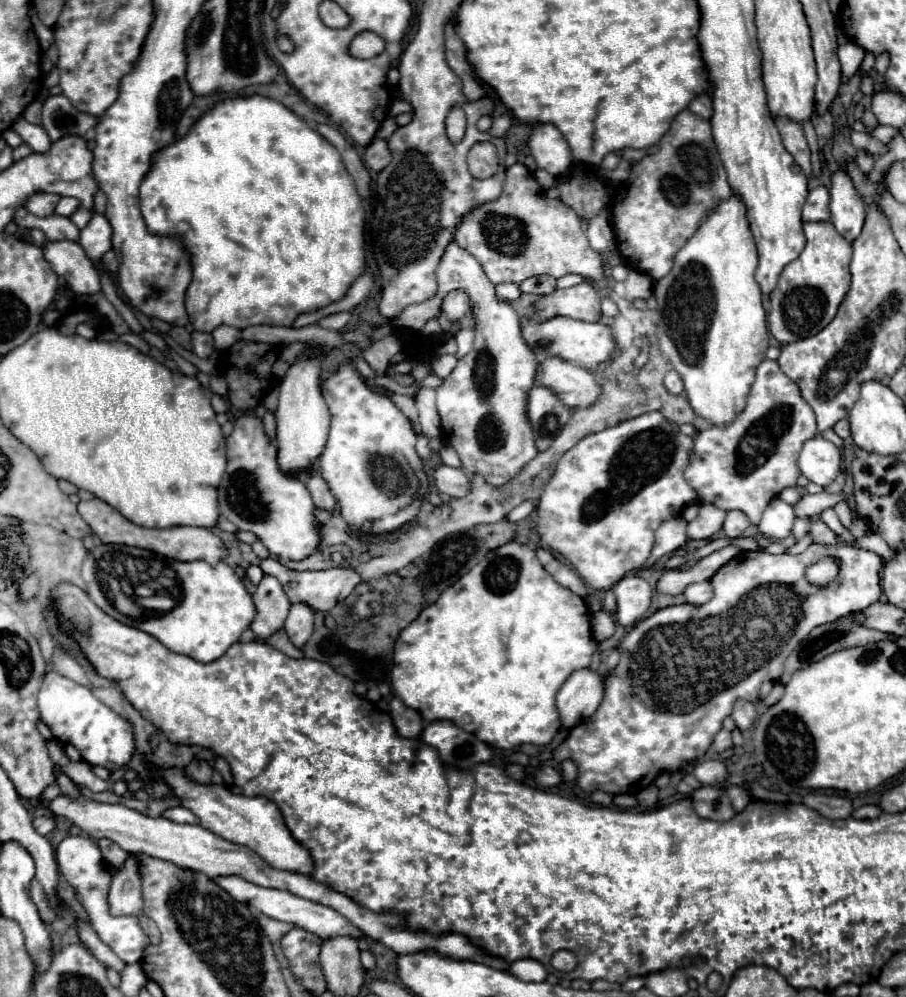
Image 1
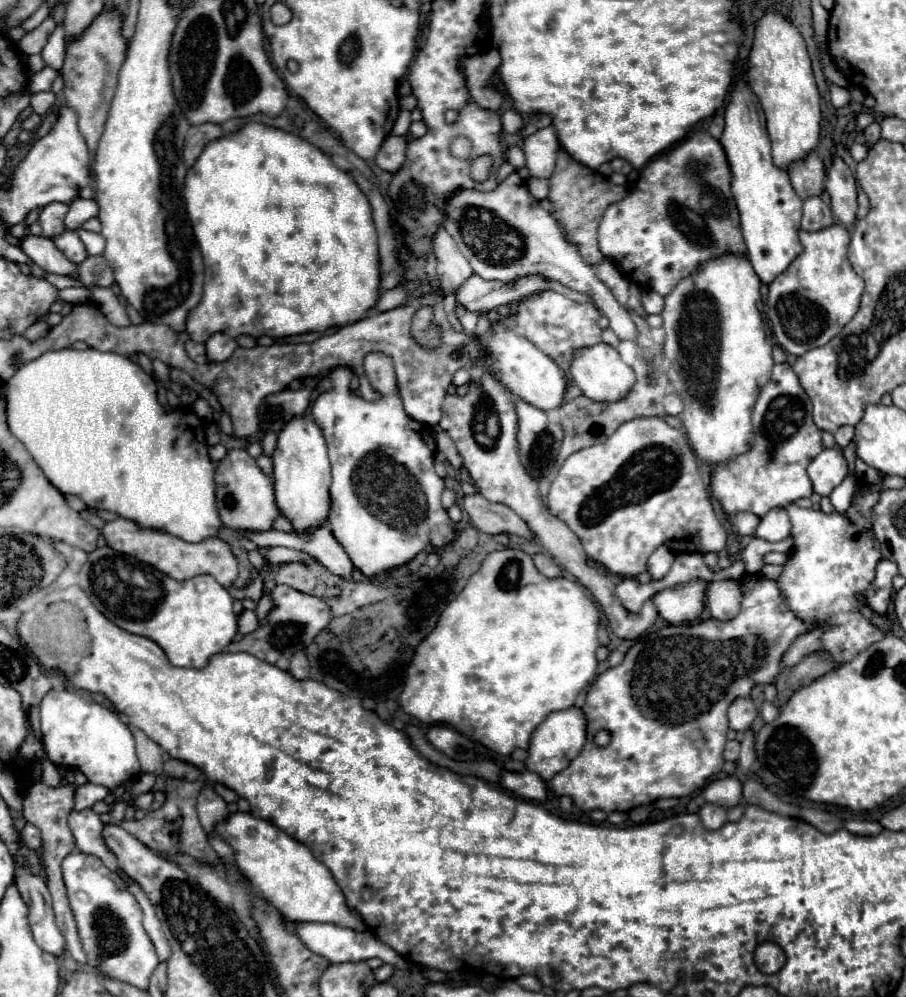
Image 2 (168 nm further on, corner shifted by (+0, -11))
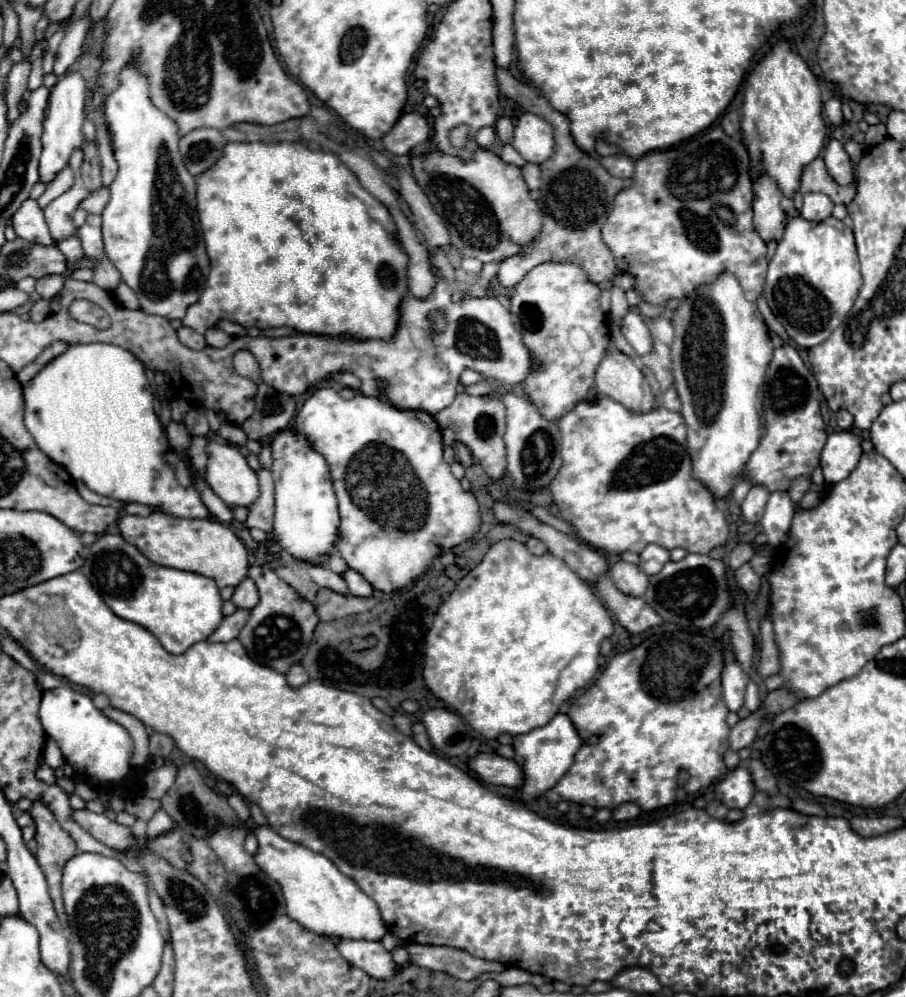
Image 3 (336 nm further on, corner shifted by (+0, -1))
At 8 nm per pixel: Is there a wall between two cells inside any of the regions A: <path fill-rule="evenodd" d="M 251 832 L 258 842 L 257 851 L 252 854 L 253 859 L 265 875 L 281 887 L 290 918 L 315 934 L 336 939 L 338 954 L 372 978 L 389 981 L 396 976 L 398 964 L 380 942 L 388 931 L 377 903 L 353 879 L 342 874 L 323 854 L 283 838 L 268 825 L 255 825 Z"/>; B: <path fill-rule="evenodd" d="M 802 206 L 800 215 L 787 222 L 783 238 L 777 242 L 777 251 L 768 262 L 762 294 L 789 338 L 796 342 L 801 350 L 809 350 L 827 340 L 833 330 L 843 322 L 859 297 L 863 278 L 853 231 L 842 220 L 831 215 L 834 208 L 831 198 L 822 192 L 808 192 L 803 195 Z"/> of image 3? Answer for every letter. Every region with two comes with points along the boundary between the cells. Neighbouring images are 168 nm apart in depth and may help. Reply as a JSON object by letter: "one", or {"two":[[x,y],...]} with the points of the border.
{"A":{"two":[[336,939],[339,937],[350,937],[379,941]]},"B":{"two":[[800,215],[814,221],[829,215],[831,216]]}}

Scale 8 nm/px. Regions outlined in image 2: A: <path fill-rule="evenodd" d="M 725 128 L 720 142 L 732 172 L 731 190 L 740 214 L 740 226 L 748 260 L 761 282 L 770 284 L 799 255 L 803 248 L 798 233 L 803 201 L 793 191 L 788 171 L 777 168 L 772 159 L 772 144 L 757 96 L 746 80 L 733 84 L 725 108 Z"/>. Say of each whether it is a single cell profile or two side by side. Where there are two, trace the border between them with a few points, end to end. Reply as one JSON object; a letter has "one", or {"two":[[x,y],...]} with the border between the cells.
{"A":"one"}

